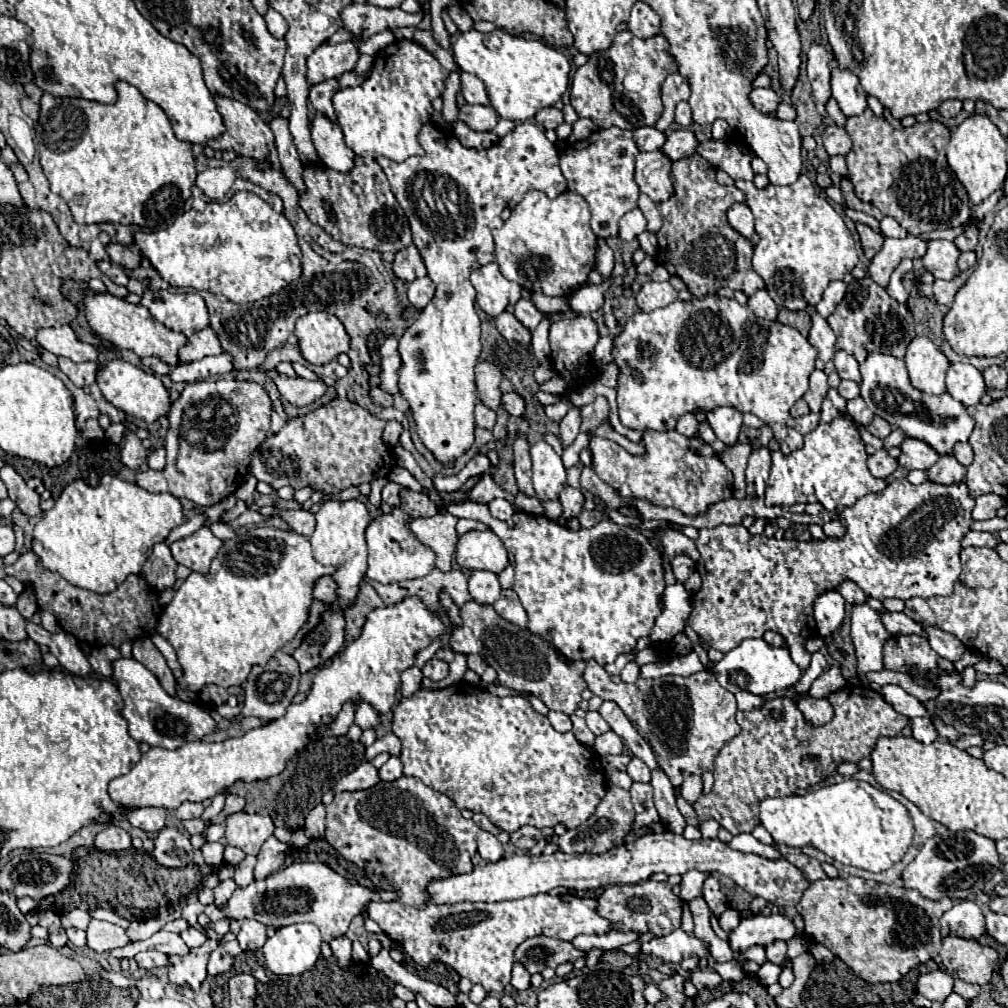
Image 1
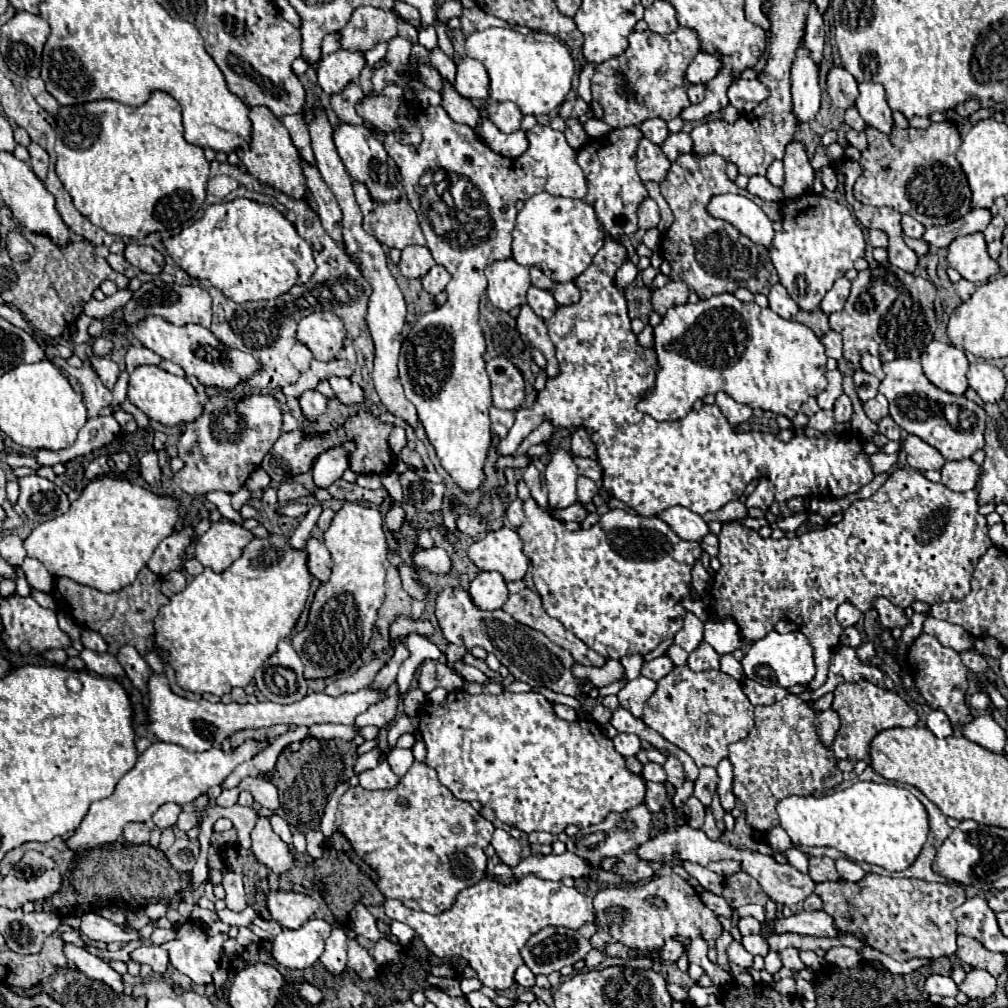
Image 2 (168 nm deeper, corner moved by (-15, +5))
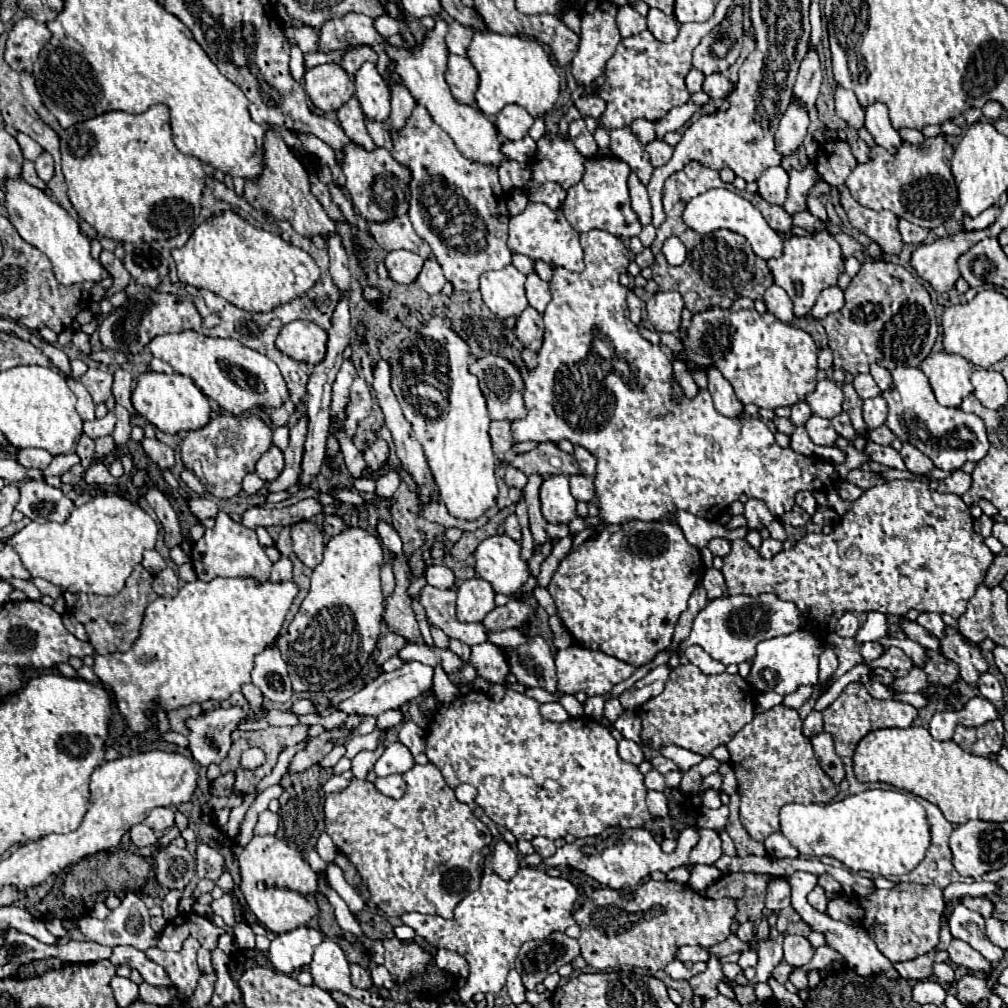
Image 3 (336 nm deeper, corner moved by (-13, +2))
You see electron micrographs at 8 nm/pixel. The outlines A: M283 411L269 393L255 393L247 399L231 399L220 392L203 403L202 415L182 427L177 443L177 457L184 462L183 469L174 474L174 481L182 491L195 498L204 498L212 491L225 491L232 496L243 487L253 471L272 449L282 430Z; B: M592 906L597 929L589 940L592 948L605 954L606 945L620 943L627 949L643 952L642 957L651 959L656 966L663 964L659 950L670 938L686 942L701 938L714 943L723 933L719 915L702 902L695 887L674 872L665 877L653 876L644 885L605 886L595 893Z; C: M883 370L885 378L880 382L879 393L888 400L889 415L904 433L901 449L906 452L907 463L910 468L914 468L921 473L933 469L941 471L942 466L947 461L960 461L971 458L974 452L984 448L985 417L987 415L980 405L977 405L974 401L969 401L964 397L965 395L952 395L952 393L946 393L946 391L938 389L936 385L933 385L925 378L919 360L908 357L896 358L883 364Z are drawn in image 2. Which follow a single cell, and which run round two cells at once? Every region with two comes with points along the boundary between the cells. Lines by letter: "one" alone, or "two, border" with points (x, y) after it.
A: one
B: one
C: two, border (904, 434), (911, 433), (919, 436), (933, 446), (946, 461)

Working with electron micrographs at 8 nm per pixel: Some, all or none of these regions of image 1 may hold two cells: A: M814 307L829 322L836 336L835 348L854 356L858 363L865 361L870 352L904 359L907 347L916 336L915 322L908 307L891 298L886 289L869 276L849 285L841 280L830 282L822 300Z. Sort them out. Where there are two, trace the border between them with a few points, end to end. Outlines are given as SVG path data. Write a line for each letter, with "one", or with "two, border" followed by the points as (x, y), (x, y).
A: two, border (848, 285), (844, 296), (826, 318)

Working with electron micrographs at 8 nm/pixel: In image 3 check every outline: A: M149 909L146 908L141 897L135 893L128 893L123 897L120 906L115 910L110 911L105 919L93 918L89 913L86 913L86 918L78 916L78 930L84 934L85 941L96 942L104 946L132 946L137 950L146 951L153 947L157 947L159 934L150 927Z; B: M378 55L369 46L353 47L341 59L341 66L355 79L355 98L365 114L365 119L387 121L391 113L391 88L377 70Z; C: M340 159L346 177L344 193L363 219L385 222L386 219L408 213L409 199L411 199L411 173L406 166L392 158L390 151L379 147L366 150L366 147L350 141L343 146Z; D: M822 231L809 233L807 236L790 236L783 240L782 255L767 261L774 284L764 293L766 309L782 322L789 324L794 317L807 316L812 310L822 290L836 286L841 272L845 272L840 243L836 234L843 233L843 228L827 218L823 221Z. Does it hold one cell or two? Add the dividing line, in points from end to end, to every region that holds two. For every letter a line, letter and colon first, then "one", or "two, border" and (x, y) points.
A: one
B: two, border (376, 63), (366, 61), (355, 72), (354, 76)
C: one
D: two, border (774, 284), (779, 285), (791, 300), (792, 311), (795, 316)

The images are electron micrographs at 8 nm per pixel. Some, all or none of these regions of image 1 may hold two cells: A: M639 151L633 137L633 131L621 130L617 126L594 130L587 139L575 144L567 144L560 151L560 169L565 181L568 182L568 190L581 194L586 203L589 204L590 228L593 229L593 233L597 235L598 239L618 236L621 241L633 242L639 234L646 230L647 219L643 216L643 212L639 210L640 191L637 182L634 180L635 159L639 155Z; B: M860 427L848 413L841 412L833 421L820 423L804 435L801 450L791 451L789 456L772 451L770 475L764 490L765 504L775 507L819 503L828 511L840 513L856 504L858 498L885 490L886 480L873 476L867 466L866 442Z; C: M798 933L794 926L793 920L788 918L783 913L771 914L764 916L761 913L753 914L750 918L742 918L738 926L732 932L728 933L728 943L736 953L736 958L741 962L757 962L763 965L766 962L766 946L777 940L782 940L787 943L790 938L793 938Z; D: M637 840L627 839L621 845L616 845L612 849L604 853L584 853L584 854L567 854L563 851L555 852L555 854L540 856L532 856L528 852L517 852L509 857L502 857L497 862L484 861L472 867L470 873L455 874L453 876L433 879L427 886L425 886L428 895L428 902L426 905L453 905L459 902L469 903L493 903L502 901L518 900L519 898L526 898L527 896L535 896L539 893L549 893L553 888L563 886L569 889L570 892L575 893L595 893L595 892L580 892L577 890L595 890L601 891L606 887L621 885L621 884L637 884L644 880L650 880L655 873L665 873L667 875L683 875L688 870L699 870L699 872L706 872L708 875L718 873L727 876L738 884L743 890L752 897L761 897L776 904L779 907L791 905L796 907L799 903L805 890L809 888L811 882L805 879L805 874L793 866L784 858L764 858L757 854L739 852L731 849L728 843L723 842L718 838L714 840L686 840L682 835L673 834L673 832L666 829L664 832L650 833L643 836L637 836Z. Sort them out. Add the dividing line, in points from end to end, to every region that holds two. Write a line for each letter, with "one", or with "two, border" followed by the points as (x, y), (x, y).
A: two, border (637, 207), (635, 206), (627, 211), (619, 219), (617, 224), (618, 235)
B: one
C: two, border (765, 947), (756, 944), (747, 947), (737, 954)
D: one

